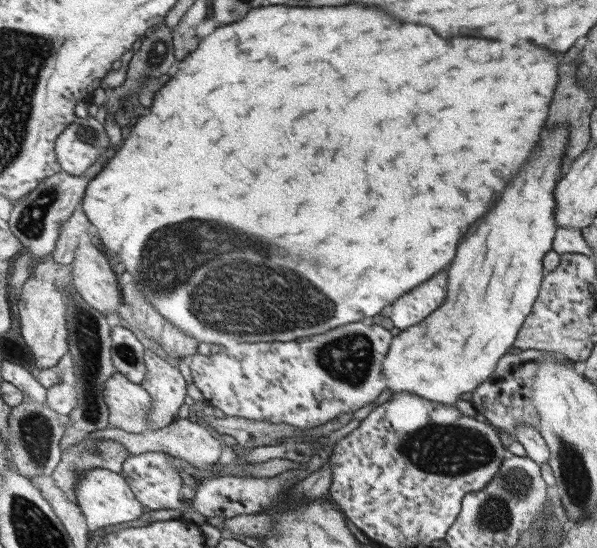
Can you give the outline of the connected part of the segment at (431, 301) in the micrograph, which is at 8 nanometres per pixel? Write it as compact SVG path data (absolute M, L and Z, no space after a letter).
M442 272L434 276L434 280L422 284L422 288L416 288L414 292L392 303L392 312L388 318L392 319L396 330L406 330L432 315L448 298L449 289L446 280L448 272Z

